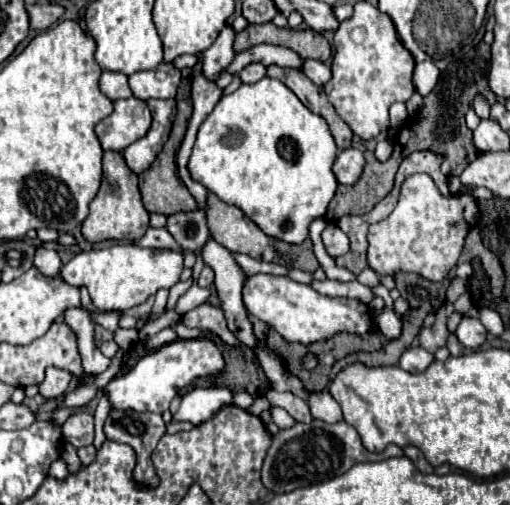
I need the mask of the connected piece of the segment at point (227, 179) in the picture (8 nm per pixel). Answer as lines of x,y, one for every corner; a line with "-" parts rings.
265,76
263,80
259,80
255,84
241,84
233,94
227,94
227,96
223,96
217,102
215,110
207,116
207,120
199,128
199,134
197,134
197,140
195,140
195,146
193,146
193,152
191,152
191,158
189,158
189,164
187,166
189,166
189,172
191,172
191,178
193,180
201,182
209,192
217,194
223,202
241,208
265,234
269,234
273,238
281,238
281,240
285,240
289,244
301,244
309,236
309,224
315,218
323,218
325,216
331,198
335,196
337,180
335,180
335,176
331,172
331,166
335,162
335,156
337,156
337,144
335,144
335,140
333,140
331,132
329,132
327,122
321,116
317,116
311,110
307,110
303,106
303,102
283,82

